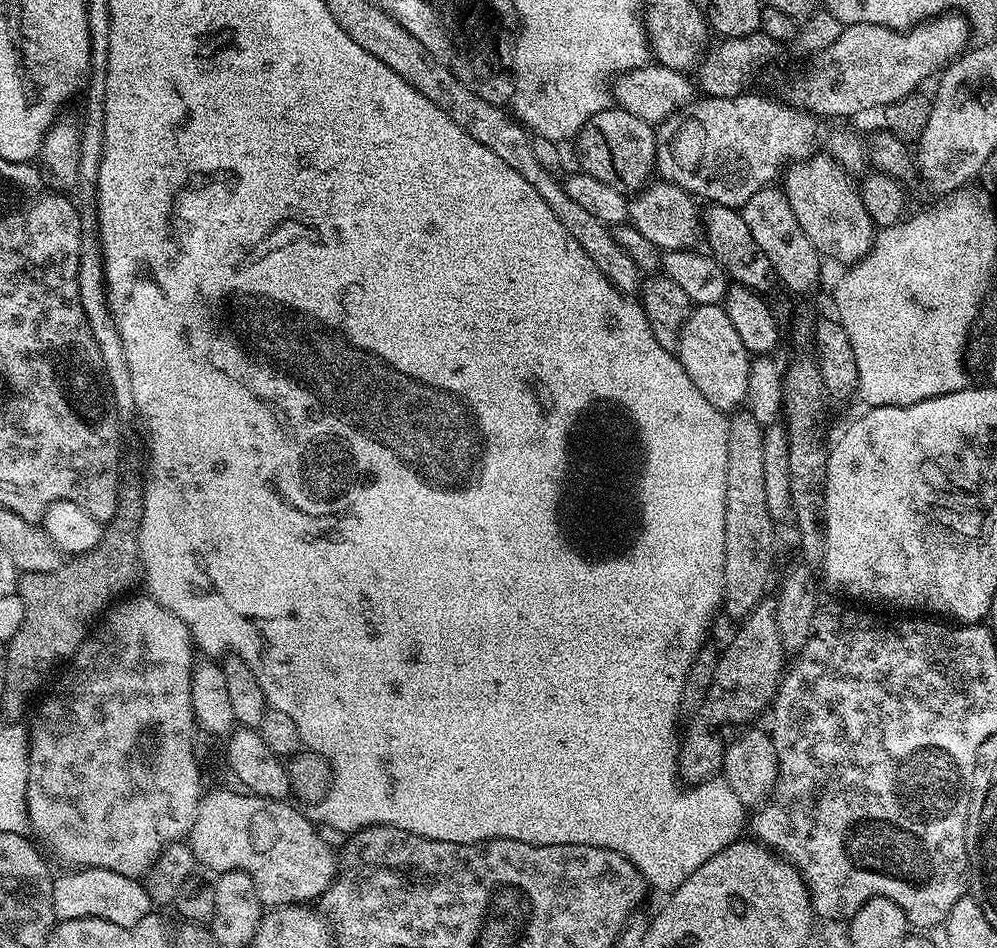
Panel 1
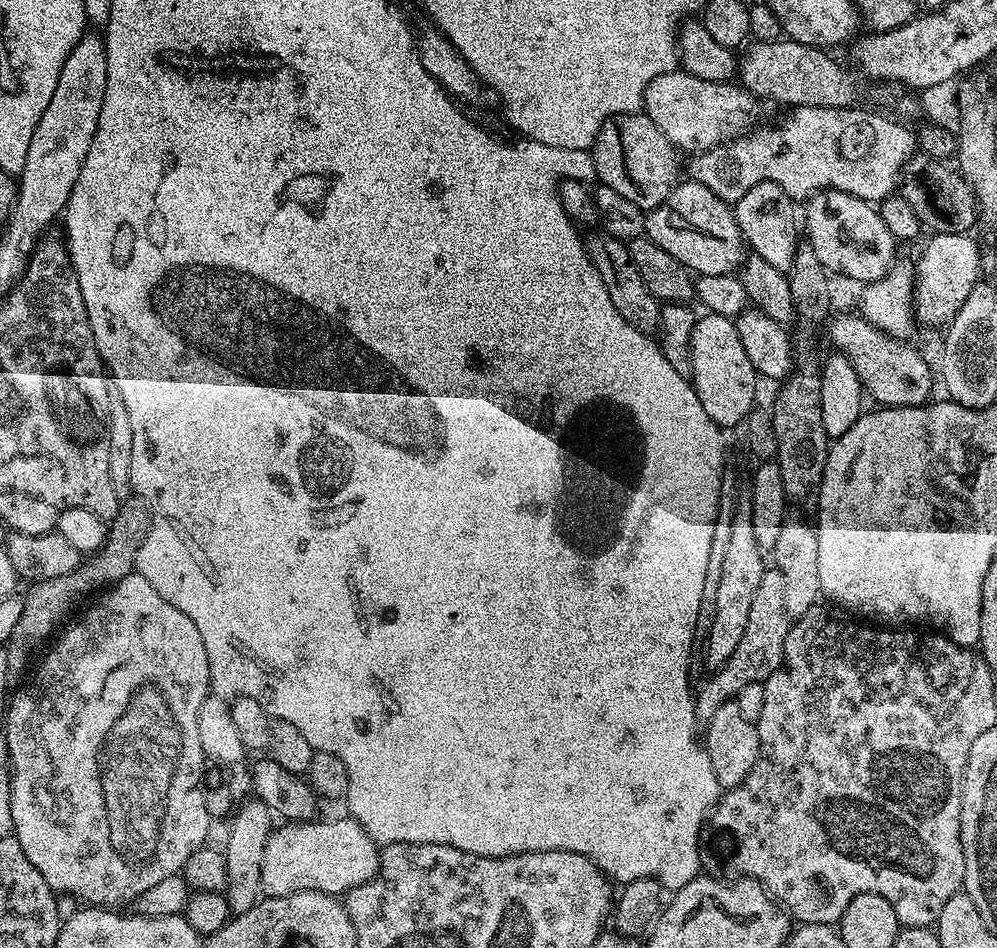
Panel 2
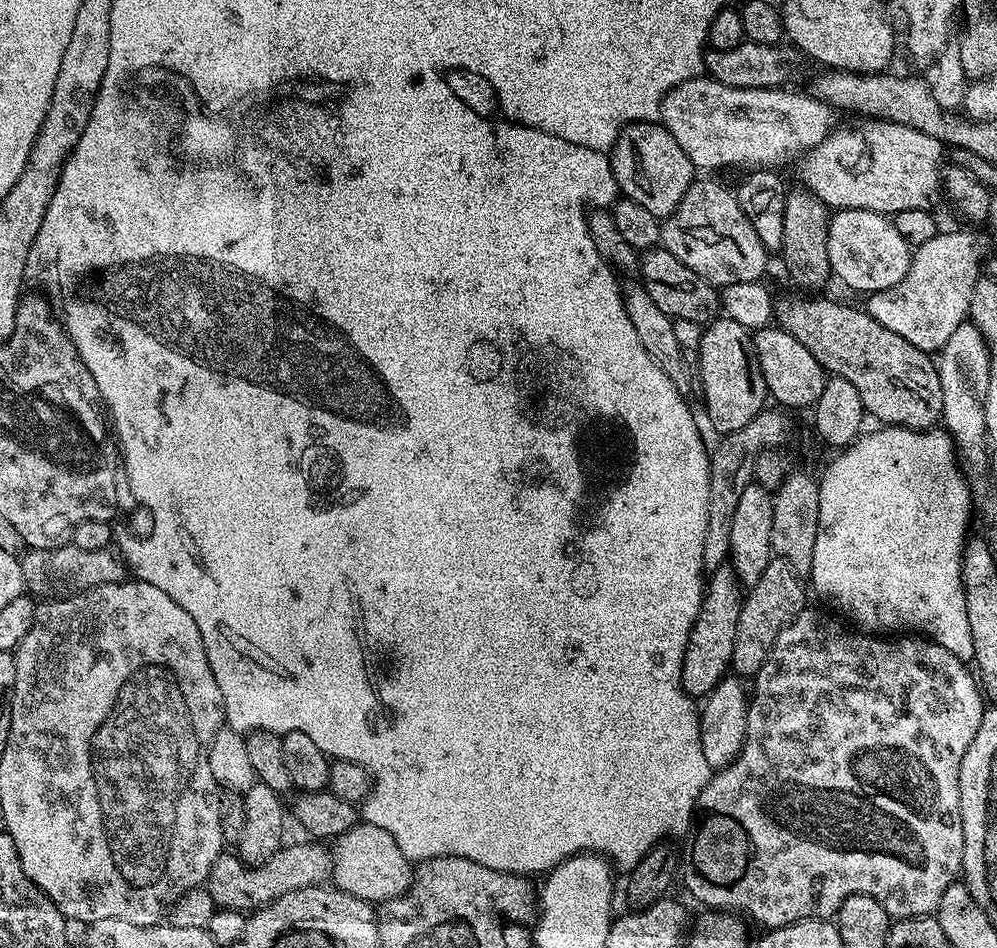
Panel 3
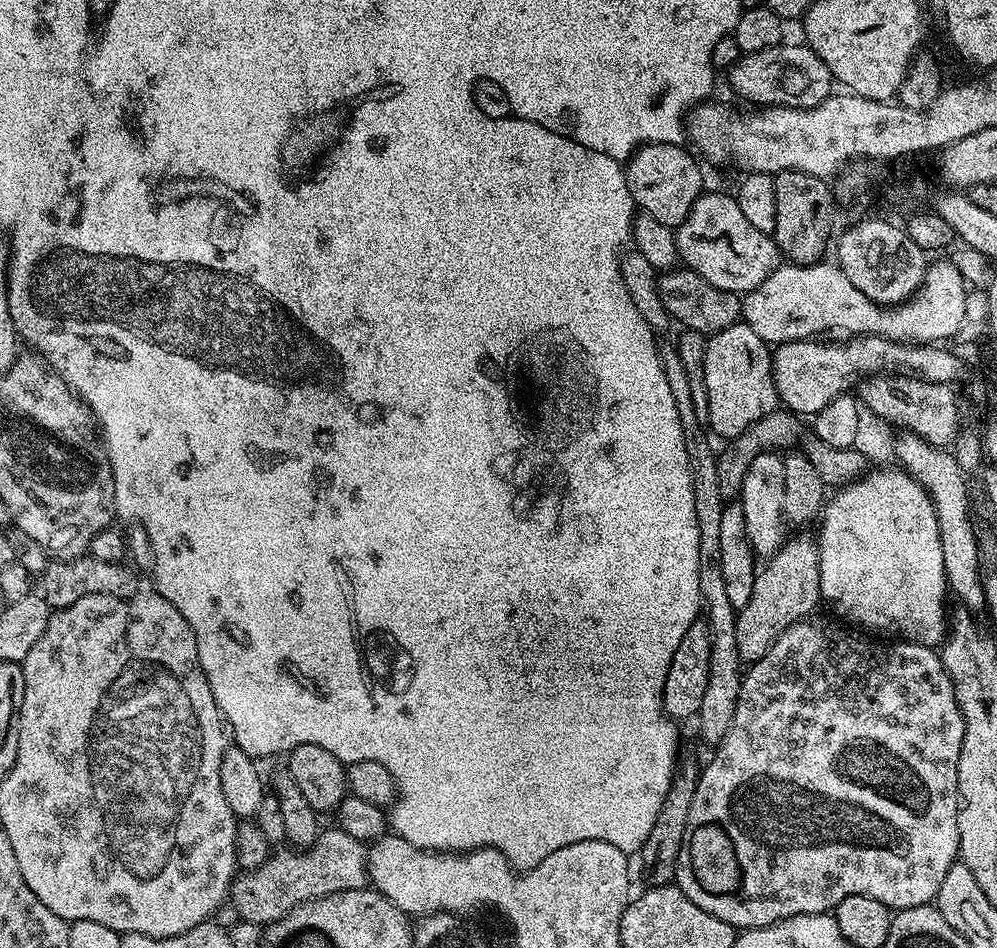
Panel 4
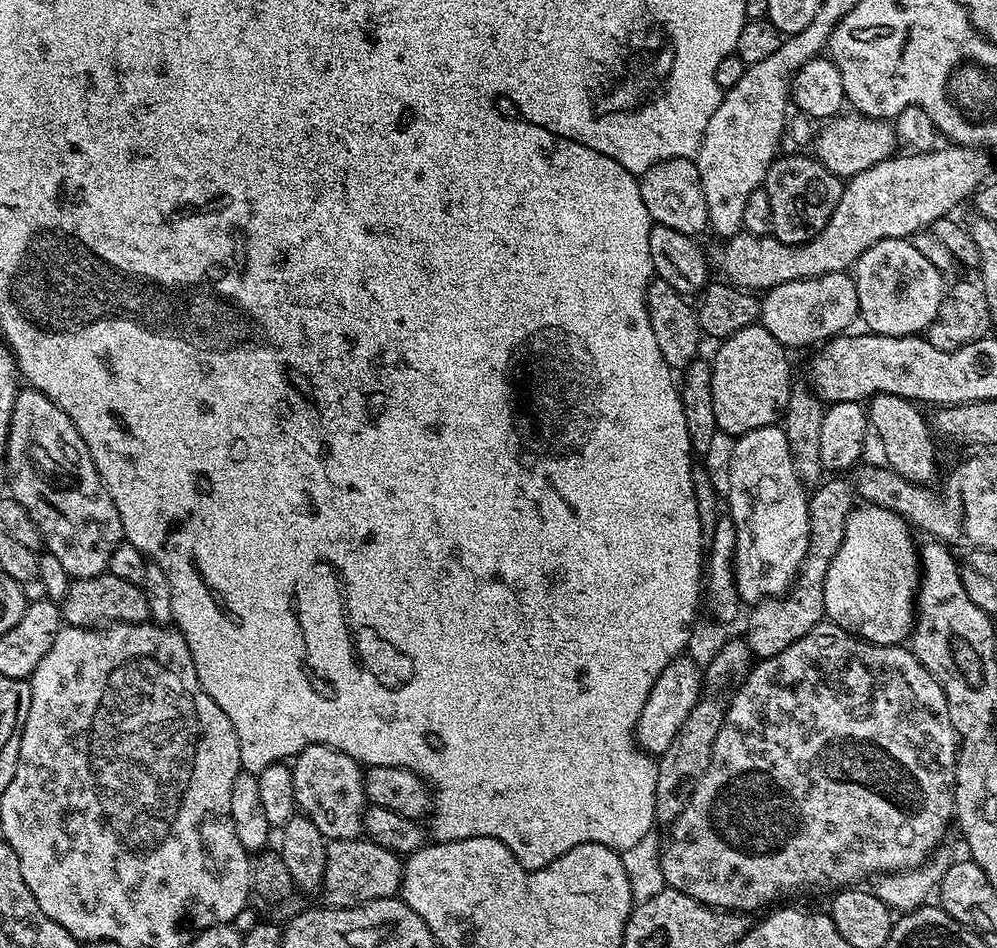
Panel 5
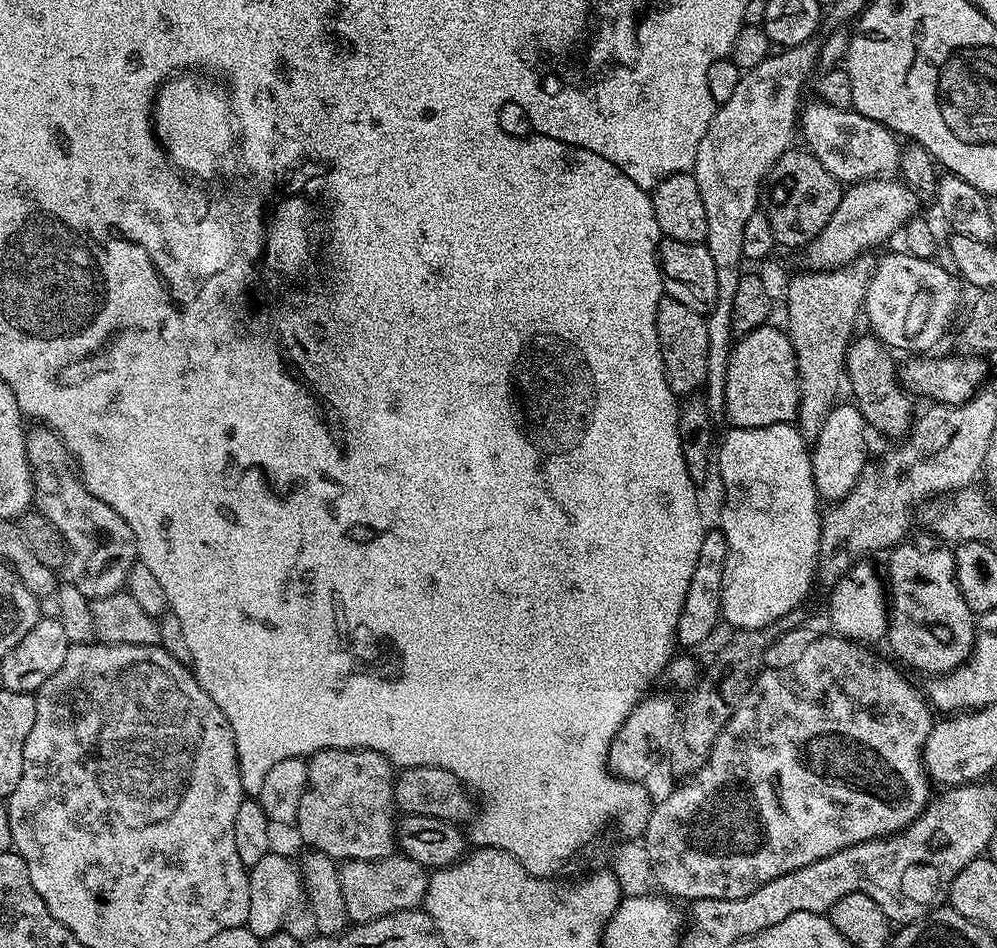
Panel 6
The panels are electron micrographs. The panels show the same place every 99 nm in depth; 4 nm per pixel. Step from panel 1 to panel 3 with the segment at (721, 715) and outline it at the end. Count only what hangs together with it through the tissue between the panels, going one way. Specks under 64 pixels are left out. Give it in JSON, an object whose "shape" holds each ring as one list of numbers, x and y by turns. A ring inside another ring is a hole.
{"shape":[[774,558,768,563,766,570,762,570,762,578,758,578,758,582,754,582,747,589,740,605,738,630,734,638,734,654,730,665,731,671,737,677,755,677,756,671,767,662,781,630,790,624,798,613,805,611,806,584,800,580,803,579,785,560]]}

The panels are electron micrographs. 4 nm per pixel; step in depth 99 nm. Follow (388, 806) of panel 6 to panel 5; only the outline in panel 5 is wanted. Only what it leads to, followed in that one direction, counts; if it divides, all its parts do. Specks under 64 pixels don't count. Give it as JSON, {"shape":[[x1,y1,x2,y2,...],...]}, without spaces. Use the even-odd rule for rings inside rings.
{"shape":[[325,744,303,748,291,761,296,807,318,830,325,840,354,840,364,832,365,769,354,758]]}

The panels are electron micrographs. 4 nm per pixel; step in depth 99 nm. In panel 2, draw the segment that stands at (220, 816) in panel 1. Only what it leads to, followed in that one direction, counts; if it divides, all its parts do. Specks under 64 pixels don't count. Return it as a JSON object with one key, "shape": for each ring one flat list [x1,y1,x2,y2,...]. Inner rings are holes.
{"shape":[[323,820,284,822,264,845,260,887,265,897,289,896,295,892,324,892,339,897,351,888,373,880,380,870,381,849,358,821]]}

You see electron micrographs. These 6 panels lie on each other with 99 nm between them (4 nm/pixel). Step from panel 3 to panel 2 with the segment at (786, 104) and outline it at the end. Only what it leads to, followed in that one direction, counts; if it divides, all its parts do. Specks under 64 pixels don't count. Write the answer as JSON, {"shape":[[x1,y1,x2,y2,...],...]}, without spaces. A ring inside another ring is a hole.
{"shape":[[683,70,667,72,644,91,643,111,681,153,699,154,752,131,761,123,761,101,736,82,706,82]]}

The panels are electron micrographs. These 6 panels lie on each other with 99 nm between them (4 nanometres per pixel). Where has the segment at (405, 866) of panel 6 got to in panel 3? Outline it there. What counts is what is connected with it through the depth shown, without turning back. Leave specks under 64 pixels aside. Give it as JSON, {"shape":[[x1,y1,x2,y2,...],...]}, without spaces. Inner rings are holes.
{"shape":[[285,843,269,860,254,865,245,864,236,854,220,855,206,881,208,893,210,898,214,898,217,909,251,914,258,908,273,904,278,898,282,898,282,894,323,885,332,874,331,851,323,843,308,843,312,844]]}

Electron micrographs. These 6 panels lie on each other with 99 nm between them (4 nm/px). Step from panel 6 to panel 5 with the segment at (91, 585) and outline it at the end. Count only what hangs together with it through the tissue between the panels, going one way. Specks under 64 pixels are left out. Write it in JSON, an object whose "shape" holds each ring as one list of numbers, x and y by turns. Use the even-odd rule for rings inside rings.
{"shape":[[28,386,17,391,14,410,10,418,8,445,2,453,8,465,7,491,34,518,42,537,46,552,58,558,68,575,77,580,103,576,108,572,110,554,124,540,122,518,118,514,118,506,110,498,98,470,94,466,94,458,74,422,58,404,55,404,46,394]]}

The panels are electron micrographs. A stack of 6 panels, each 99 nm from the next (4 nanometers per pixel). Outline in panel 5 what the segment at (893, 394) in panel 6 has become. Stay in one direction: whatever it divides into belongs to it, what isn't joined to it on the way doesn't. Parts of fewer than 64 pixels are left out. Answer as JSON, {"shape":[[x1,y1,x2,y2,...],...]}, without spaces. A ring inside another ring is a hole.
{"shape":[[879,394,867,401,866,411,871,431,880,439,887,467,894,469,902,478,912,484,927,485,936,476,936,446,934,432,929,421,919,412,915,403,901,396,881,396]]}

